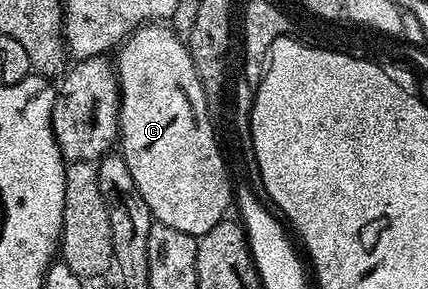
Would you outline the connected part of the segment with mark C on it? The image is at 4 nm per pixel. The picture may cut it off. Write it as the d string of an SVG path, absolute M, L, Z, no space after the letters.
M147 24L139 26L125 42L117 47L116 73L118 75L118 88L120 101L118 104L118 132L120 135L120 153L128 164L128 172L132 172L132 180L136 180L136 188L140 188L140 197L144 204L148 204L153 221L168 224L168 228L180 228L180 232L188 232L195 236L201 236L208 232L217 222L227 217L226 209L232 206L232 183L226 175L228 173L227 159L219 149L219 141L214 133L213 124L210 123L209 108L206 106L204 88L200 84L200 76L194 67L194 61L190 55L189 45L174 30L169 30L166 24Z

